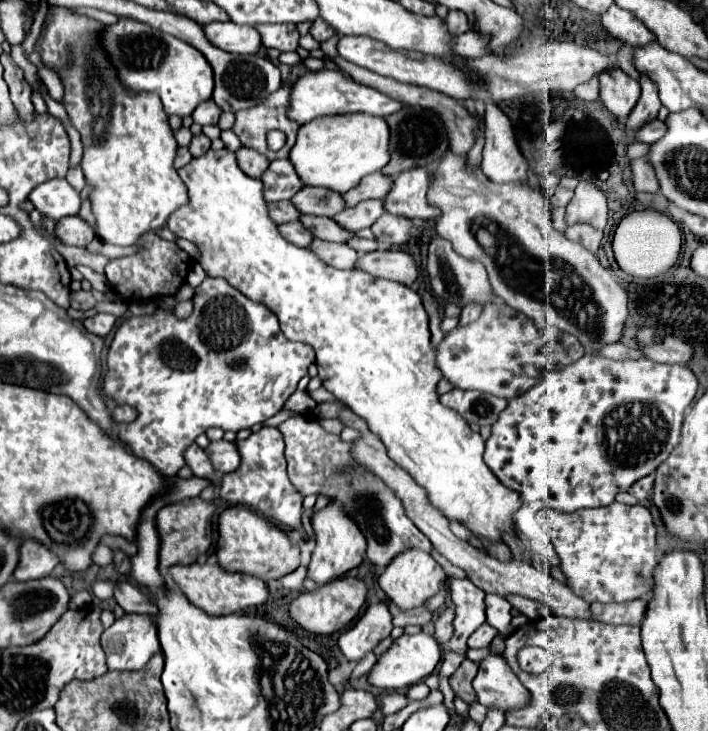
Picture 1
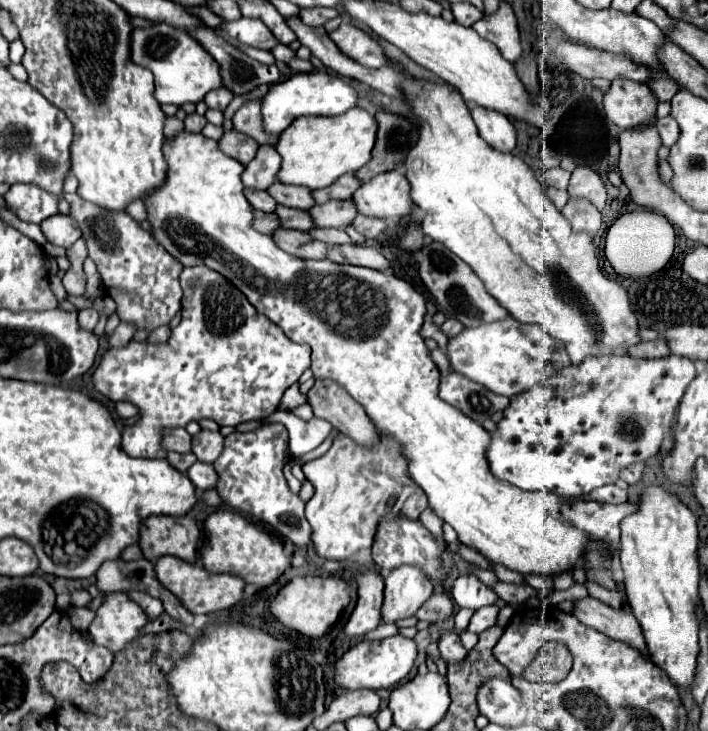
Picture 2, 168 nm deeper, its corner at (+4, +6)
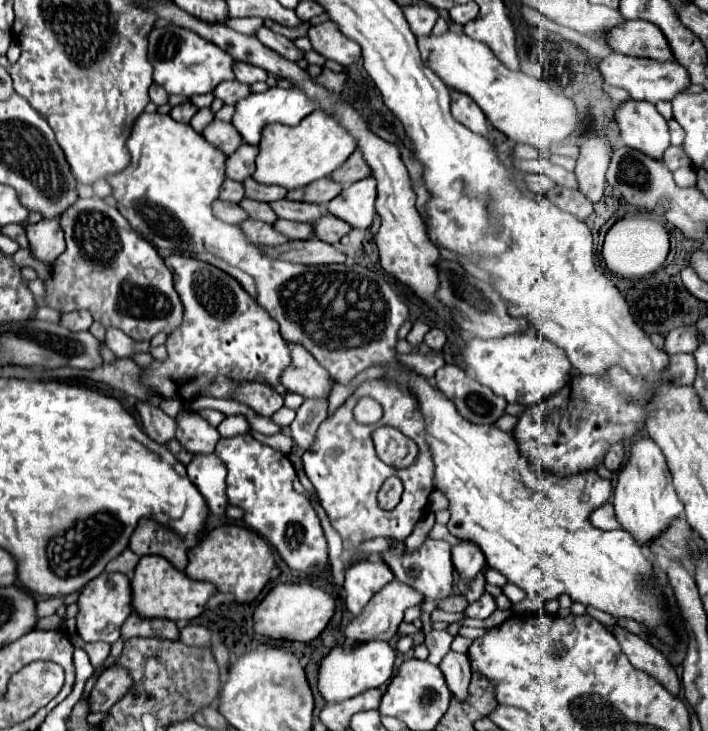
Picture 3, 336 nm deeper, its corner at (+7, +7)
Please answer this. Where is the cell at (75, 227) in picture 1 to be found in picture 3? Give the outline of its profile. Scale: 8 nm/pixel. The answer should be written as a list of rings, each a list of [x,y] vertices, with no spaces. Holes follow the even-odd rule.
[[[40,220],[30,224],[26,226],[26,236],[30,242],[30,254],[44,264],[54,264],[66,248],[58,220]]]

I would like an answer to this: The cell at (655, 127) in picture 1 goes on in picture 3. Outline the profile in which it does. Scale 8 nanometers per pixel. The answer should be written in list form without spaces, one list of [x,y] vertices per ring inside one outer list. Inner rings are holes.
[[[670,120],[668,128],[670,128],[670,136],[672,136],[672,146],[682,146],[682,142],[684,142],[682,126],[676,120]]]

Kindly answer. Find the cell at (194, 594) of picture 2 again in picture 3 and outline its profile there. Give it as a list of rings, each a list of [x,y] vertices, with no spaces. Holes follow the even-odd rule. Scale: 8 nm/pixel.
[[[142,556],[134,568],[134,574],[130,578],[132,588],[132,608],[142,618],[166,618],[174,622],[188,622],[196,618],[208,598],[216,592],[216,588],[210,582],[196,582],[190,580],[184,572],[176,570],[168,560],[162,560],[160,556]]]

